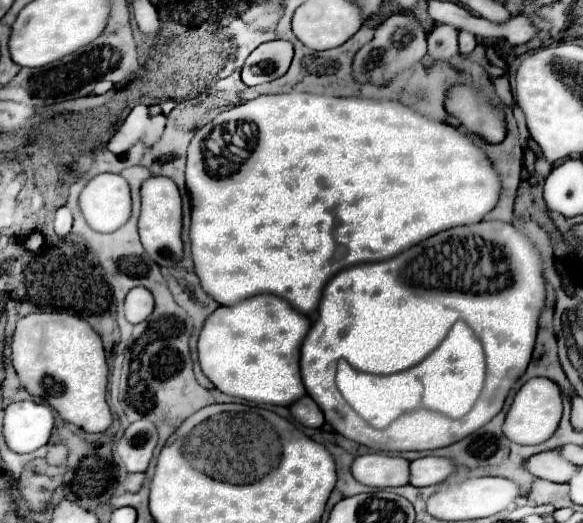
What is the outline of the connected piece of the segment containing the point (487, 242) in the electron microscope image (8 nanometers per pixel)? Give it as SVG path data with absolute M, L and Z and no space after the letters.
M482 220L444 230L384 260L384 272L396 276L396 284L408 288L412 296L452 300L456 304L456 316L476 332L484 346L486 384L474 408L464 420L456 420L456 428L428 428L428 450L450 446L488 424L502 410L508 392L528 368L538 334L538 318L546 304L542 256L526 232L514 224Z

